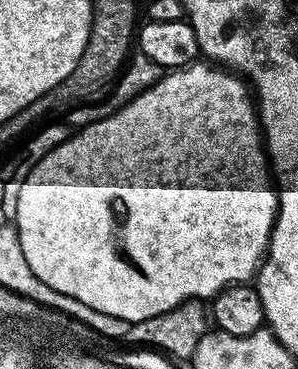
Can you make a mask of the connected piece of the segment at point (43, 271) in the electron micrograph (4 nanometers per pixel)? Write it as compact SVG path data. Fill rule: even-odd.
M214 63L186 65L183 69L167 72L145 93L136 95L127 105L109 113L104 119L83 125L74 132L67 136L64 143L48 151L48 155L35 163L34 170L24 179L16 199L20 247L36 279L48 283L52 291L60 291L60 295L76 299L79 306L87 305L92 307L92 311L133 323L164 315L188 300L209 302L222 289L249 282L257 274L266 258L270 233L278 217L278 194L268 168L268 154L264 148L264 134L256 112L256 101L241 76Z

